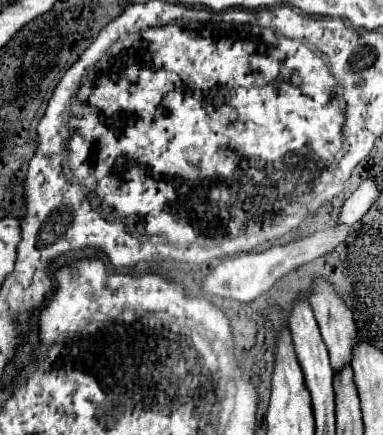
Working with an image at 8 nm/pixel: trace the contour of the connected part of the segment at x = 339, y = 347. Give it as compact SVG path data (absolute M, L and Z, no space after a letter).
M315 281L315 295L311 295L309 301L327 345L331 367L335 373L339 373L345 365L351 363L351 355L357 343L353 315L325 281Z

